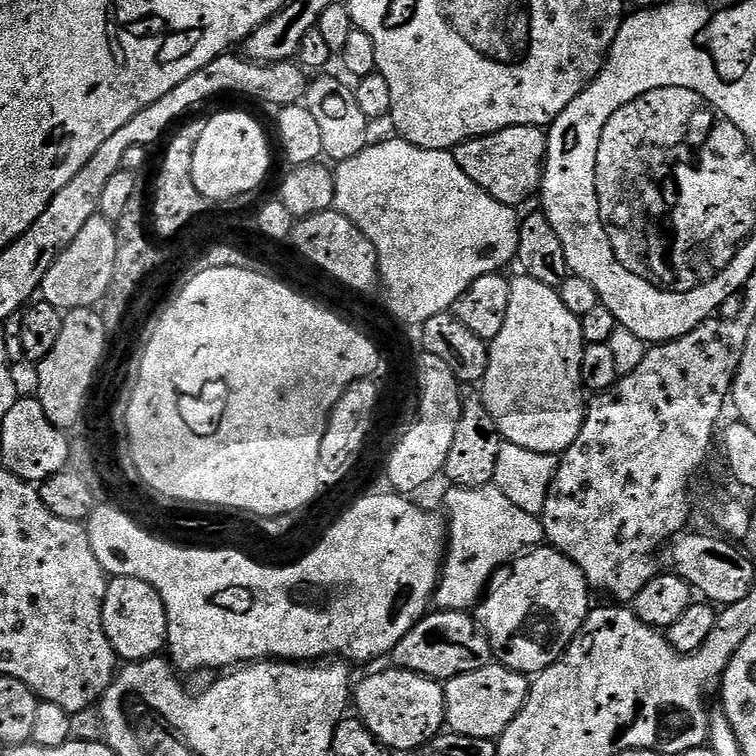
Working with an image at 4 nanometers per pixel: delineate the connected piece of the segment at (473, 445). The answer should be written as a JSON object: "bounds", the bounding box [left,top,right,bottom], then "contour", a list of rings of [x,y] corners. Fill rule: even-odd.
{"bounds":[442,387,502,487],"contour":[[[461,387],[460,398],[458,430],[454,430],[454,443],[450,445],[450,454],[446,454],[442,476],[443,479],[448,479],[447,483],[452,486],[486,487],[491,485],[496,478],[498,450],[502,437],[494,418],[490,418],[490,410],[486,410],[483,395],[475,387]]]}

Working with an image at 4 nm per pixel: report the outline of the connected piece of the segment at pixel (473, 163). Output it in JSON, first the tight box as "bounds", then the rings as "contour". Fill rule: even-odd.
{"bounds":[454,126,548,206],"contour":[[[510,126],[506,130],[462,142],[455,148],[454,155],[458,166],[462,166],[466,178],[470,178],[474,186],[482,186],[482,190],[498,202],[521,206],[540,191],[547,149],[548,134],[544,128]]]}

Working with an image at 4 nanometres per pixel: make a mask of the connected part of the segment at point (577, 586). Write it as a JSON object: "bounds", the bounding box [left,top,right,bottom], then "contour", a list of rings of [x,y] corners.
{"bounds":[482,546,590,674],"contour":[[[551,546],[534,547],[501,568],[498,579],[483,597],[482,607],[491,626],[498,628],[503,648],[512,652],[511,659],[503,659],[504,665],[525,674],[545,672],[584,624],[590,611],[588,596],[590,589],[582,570]]]}

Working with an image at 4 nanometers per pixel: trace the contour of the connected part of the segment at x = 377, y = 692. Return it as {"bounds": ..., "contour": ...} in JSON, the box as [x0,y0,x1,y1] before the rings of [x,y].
{"bounds":[354,666,445,752],"contour":[[[391,666],[385,672],[376,672],[368,676],[354,688],[354,708],[357,708],[359,719],[385,744],[389,750],[396,748],[400,752],[408,752],[411,748],[427,745],[435,736],[439,736],[445,727],[444,719],[444,684],[439,680],[431,680],[429,676],[414,674],[410,670],[402,670]]]}

